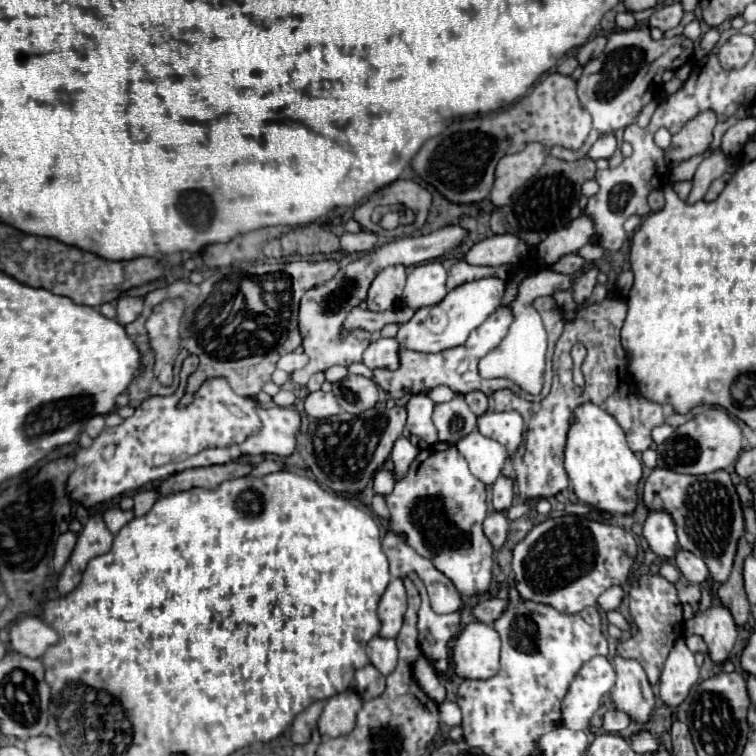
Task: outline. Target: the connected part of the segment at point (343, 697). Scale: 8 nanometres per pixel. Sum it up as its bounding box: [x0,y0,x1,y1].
[318,690,362,738]

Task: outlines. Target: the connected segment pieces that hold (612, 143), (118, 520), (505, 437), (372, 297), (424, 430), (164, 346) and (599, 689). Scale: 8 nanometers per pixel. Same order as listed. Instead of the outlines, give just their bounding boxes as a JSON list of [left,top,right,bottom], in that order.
[[588,136,616,160],[104,508,134,534],[478,412,522,454],[368,266,406,312],[406,394,438,444],[146,298,184,386],[562,656,616,730]]

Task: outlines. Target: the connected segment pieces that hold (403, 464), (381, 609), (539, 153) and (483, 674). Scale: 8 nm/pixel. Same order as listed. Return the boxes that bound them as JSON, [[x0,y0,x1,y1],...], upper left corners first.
[[392,436,418,476],[378,578,406,638],[490,144,546,206],[452,622,500,680]]

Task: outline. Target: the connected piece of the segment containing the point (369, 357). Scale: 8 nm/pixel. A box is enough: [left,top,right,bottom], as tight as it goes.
[362,338,400,370]

